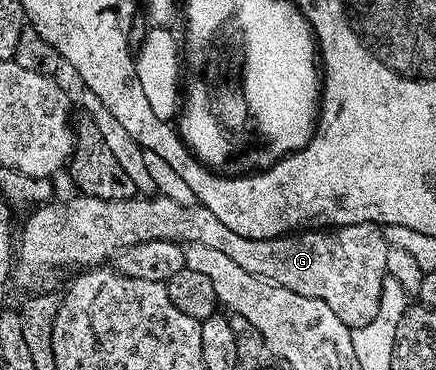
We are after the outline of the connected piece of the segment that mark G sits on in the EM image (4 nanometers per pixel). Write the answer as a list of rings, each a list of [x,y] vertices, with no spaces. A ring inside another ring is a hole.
[[[73,194],[70,200],[54,199],[52,202],[38,203],[33,213],[25,222],[25,229],[19,232],[19,264],[29,272],[41,272],[44,268],[65,268],[68,264],[85,264],[81,266],[99,266],[109,262],[118,255],[119,250],[135,246],[148,240],[176,240],[190,244],[212,246],[232,258],[238,266],[243,266],[247,274],[260,276],[271,284],[278,284],[287,290],[295,290],[295,294],[303,294],[307,298],[315,298],[327,302],[335,314],[339,314],[339,322],[346,324],[350,330],[367,326],[375,314],[379,314],[379,302],[383,294],[383,282],[387,275],[387,252],[389,244],[385,241],[385,233],[380,224],[352,224],[346,228],[332,230],[302,230],[273,240],[256,240],[243,238],[243,234],[235,234],[231,226],[223,226],[211,210],[197,204],[183,206],[172,200],[166,200],[160,194],[152,198],[132,200],[104,200],[84,194]]]

